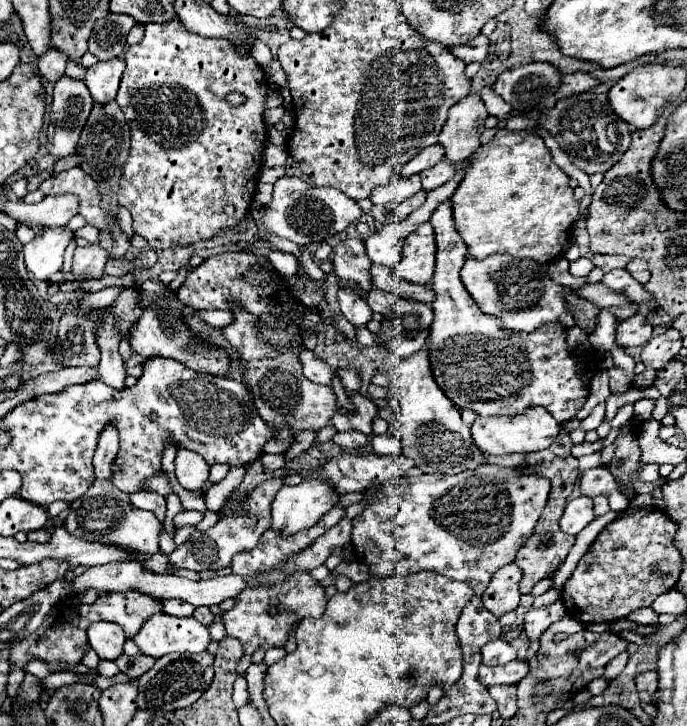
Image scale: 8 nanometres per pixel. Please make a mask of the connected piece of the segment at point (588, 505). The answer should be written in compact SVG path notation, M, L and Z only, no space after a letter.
M578 497L566 503L564 515L560 519L560 529L564 533L576 535L580 533L590 521L594 521L594 509L590 497Z

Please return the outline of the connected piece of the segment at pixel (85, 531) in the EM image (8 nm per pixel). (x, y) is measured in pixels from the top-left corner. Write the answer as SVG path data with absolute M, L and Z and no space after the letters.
M104 429L104 437L98 441L98 449L94 453L94 473L96 473L96 485L84 493L84 497L76 499L70 503L70 515L66 517L66 529L68 533L76 537L84 537L88 541L98 541L98 543L114 543L132 549L136 555L152 555L158 551L158 537L160 537L160 521L152 511L142 511L136 509L128 495L116 489L110 483L112 475L112 461L116 457L118 449L118 439L116 439L116 429Z

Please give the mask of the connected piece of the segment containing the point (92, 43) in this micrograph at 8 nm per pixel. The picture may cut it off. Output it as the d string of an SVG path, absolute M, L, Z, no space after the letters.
M108 13L104 19L98 19L88 41L90 53L100 61L120 57L126 51L126 37L134 25L136 21L128 15Z

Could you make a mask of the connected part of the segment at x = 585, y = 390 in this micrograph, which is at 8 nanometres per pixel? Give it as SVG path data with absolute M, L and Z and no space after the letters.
M450 201L436 209L430 223L436 231L438 253L432 279L436 301L432 303L434 321L428 335L428 355L438 387L458 409L472 409L482 417L516 415L542 405L560 425L574 419L590 393L584 373L592 365L584 353L568 349L568 329L552 323L532 333L510 331L504 329L500 319L482 313L460 279L460 269L466 261L466 243L454 227Z

